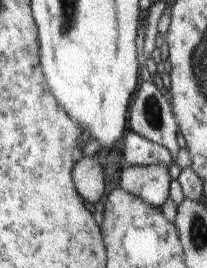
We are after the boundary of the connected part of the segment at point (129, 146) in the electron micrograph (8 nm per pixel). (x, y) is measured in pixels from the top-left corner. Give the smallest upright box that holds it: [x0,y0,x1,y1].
[122,130,174,166]

